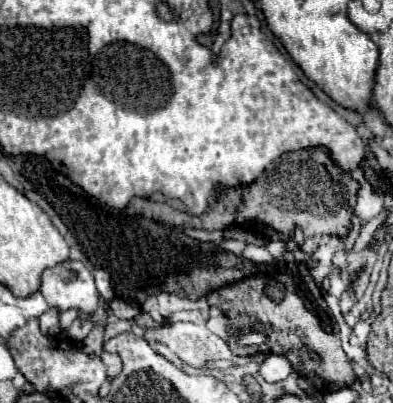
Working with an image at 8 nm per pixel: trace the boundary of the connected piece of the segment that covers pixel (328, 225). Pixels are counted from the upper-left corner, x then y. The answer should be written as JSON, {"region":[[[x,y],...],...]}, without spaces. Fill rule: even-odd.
{"region":[[[323,148],[287,152],[277,158],[261,178],[253,184],[243,186],[243,204],[237,210],[239,222],[257,222],[257,230],[271,240],[271,236],[279,240],[289,240],[289,232],[299,226],[305,232],[303,252],[313,254],[319,246],[319,238],[323,234],[345,240],[351,232],[353,210],[357,206],[357,190],[359,182],[351,178],[349,172],[337,168]]]}

